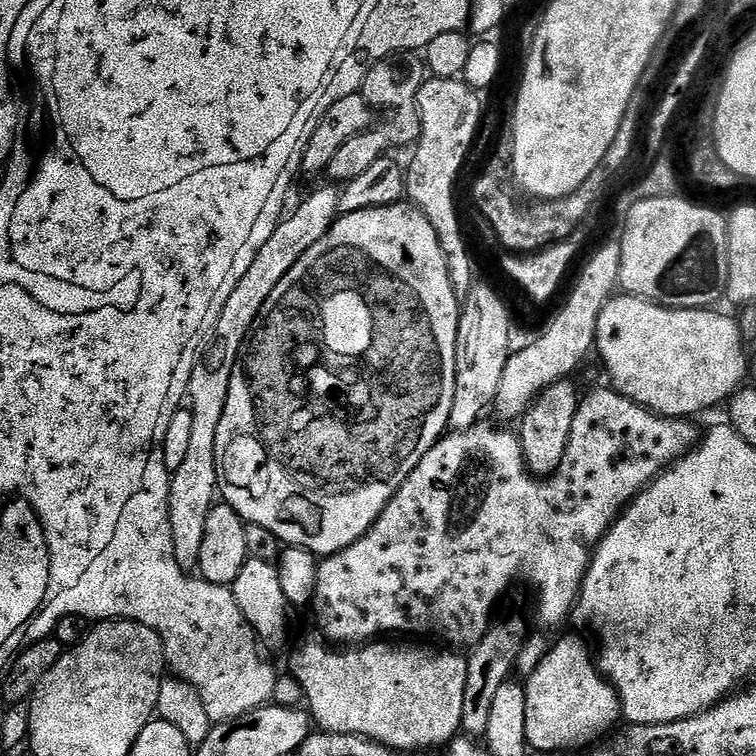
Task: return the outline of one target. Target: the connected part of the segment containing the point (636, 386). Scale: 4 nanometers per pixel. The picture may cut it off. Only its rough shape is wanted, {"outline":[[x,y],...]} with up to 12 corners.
{"outline":[[609,300],[594,348],[611,387],[696,418],[747,381],[720,310]]}

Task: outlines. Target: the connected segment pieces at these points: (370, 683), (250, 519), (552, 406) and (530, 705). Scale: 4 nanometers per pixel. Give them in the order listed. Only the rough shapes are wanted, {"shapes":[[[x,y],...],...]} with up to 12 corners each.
{"shapes":[[[369,642],[292,656],[325,732],[400,752],[461,735],[467,659]],[[343,213],[230,378],[218,492],[316,558],[449,431],[432,223]],[[571,379],[550,385],[519,421],[529,472],[553,476],[582,399]],[[564,636],[527,673],[533,753],[587,749],[621,723],[593,649]]]}

